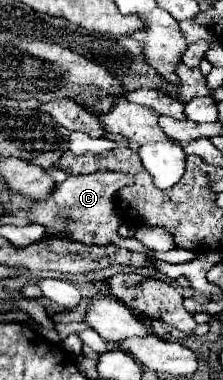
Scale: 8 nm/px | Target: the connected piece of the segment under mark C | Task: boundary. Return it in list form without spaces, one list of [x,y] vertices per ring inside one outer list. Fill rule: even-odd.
[[[93,172],[93,174],[87,174],[87,176],[71,176],[63,184],[57,186],[57,190],[51,194],[51,198],[47,202],[35,202],[33,208],[29,210],[29,216],[31,216],[33,224],[53,228],[57,234],[69,234],[77,242],[97,244],[97,246],[115,244],[119,248],[129,248],[129,250],[135,250],[135,252],[141,250],[141,252],[147,252],[156,259],[172,264],[181,264],[195,259],[196,253],[190,250],[174,248],[176,250],[161,253],[153,252],[153,250],[141,246],[141,242],[137,242],[135,238],[121,238],[117,234],[117,228],[121,226],[121,218],[111,216],[111,196],[117,190],[121,190],[123,186],[131,186],[131,182],[135,182],[135,180],[127,174],[123,174],[123,172]],[[65,210],[73,214],[71,222],[65,222],[63,218],[59,218],[59,212],[65,212]]]

